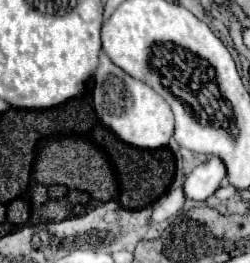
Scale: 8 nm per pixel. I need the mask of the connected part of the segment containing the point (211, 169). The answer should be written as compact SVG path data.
M209 158L207 162L199 164L195 170L191 170L183 182L183 192L185 198L195 200L195 202L203 202L207 200L217 186L221 184L221 180L225 178L225 166L219 158Z

